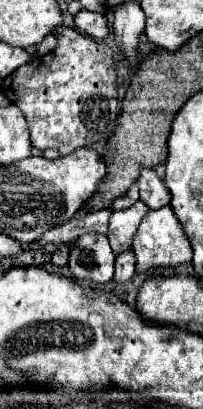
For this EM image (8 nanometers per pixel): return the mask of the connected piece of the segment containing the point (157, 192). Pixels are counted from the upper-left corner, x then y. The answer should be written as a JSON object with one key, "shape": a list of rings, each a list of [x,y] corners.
{"shape":[[[142,169],[136,183],[138,183],[138,189],[140,189],[140,199],[150,209],[160,209],[160,207],[170,203],[170,191],[166,189],[164,181],[156,175],[154,169]]]}

